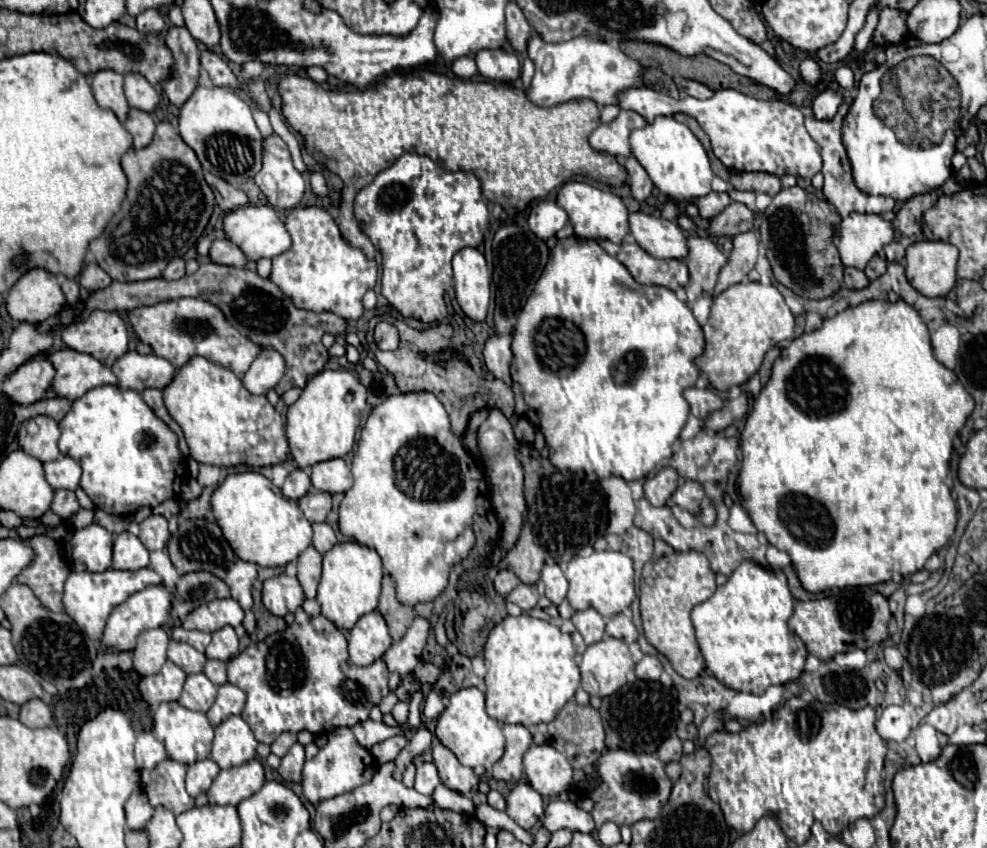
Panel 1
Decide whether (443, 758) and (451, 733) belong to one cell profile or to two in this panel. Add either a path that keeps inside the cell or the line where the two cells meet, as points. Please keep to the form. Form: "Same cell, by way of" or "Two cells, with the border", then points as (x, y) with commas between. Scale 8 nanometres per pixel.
Two cells, with the border (434, 739), (440, 740), (448, 749), (451, 749), (452, 753), (455, 753), (456, 759), (462, 765), (471, 767), (477, 772)

